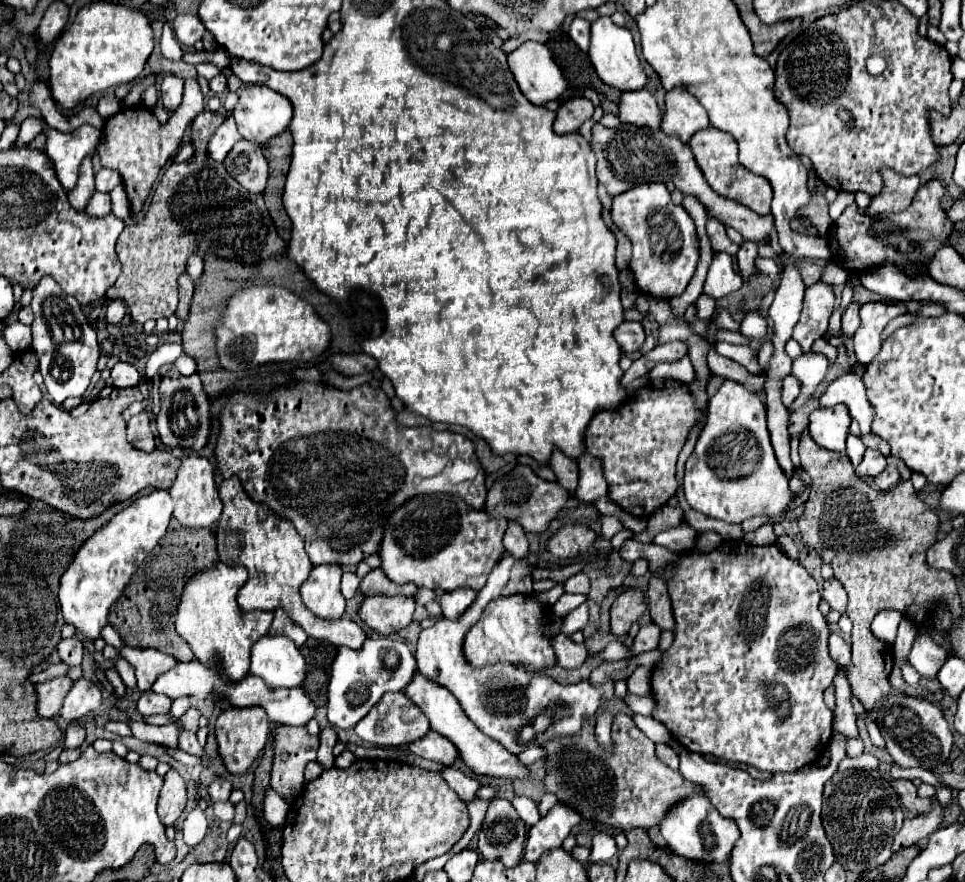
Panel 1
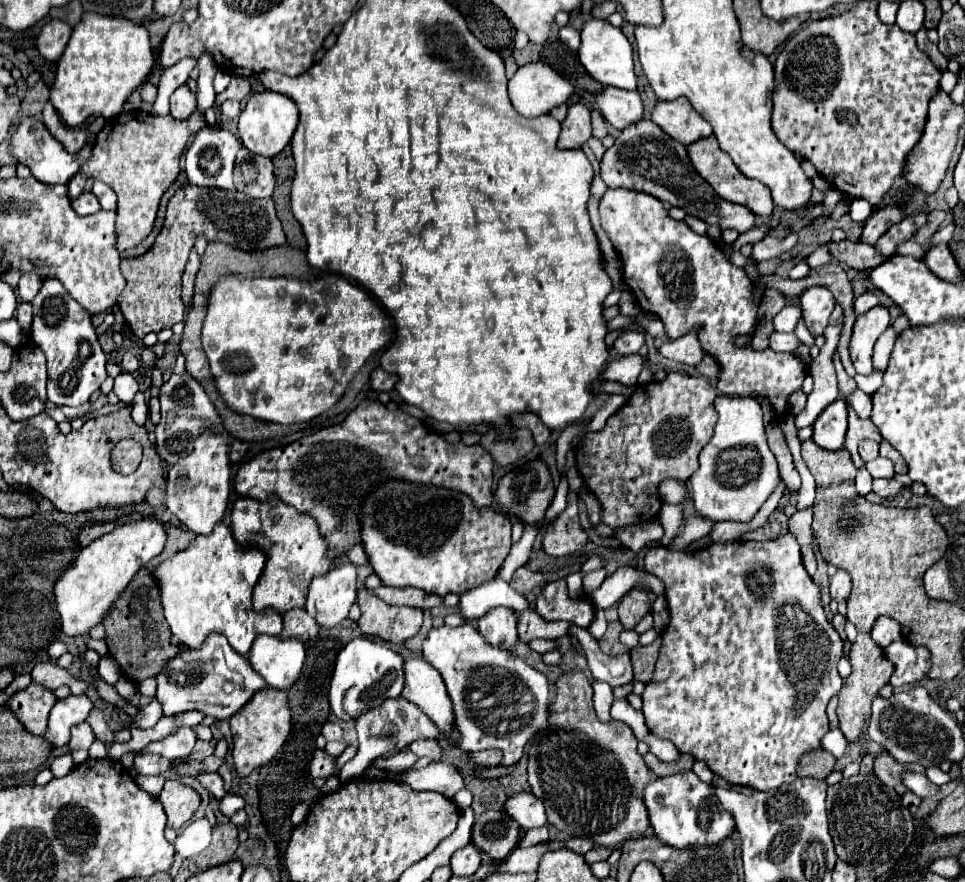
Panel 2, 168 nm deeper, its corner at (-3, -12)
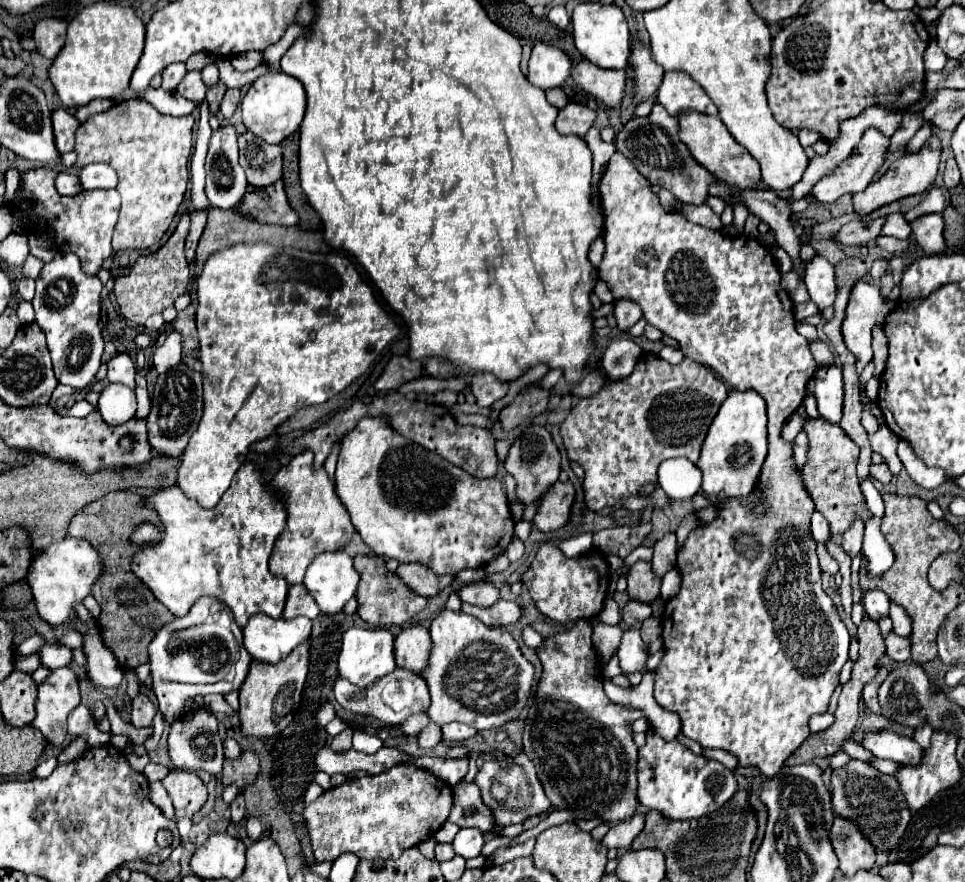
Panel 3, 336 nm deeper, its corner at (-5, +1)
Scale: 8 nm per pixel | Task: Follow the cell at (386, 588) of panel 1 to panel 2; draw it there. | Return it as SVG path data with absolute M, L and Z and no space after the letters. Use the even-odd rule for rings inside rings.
M378 587L374 591L382 601L388 605L406 605L406 607L418 607L418 609L432 609L442 603L438 595L428 595L416 587L404 587L404 589L394 589L394 587Z

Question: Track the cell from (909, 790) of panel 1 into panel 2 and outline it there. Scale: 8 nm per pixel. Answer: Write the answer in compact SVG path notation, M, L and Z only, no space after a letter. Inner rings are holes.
M886 751L876 757L876 763L874 763L874 773L886 783L890 785L892 789L896 789L896 785L902 785L902 775L908 773L908 771L924 771L922 765L900 765L896 763Z

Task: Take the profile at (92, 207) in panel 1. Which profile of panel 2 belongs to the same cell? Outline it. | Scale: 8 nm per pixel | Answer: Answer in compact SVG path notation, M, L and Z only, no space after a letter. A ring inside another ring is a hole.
M88 191L82 193L80 197L72 199L72 207L74 207L74 211L76 211L78 215L92 215L92 213L100 211L98 199L96 199L92 193L88 193Z

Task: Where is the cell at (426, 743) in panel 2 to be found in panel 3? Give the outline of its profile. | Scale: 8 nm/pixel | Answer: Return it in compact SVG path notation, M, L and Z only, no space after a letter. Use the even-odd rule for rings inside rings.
M418 712L418 714L412 714L412 716L408 716L406 720L402 720L398 726L400 726L400 730L402 730L404 734L416 736L426 724L428 724L428 714L426 714L426 712Z

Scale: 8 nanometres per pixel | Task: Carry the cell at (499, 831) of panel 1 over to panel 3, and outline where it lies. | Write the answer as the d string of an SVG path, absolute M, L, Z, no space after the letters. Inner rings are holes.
M458 782L452 788L452 810L448 820L458 824L458 826L468 826L468 828L480 828L482 832L490 832L494 828L492 824L492 814L484 806L480 798L480 790L476 784L468 782Z

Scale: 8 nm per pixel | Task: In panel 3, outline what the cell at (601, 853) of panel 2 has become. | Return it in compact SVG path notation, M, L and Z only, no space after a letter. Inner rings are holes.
M634 814L630 820L618 822L610 826L610 832L604 836L602 844L606 848L628 848L632 844L632 840L644 830L644 814Z

